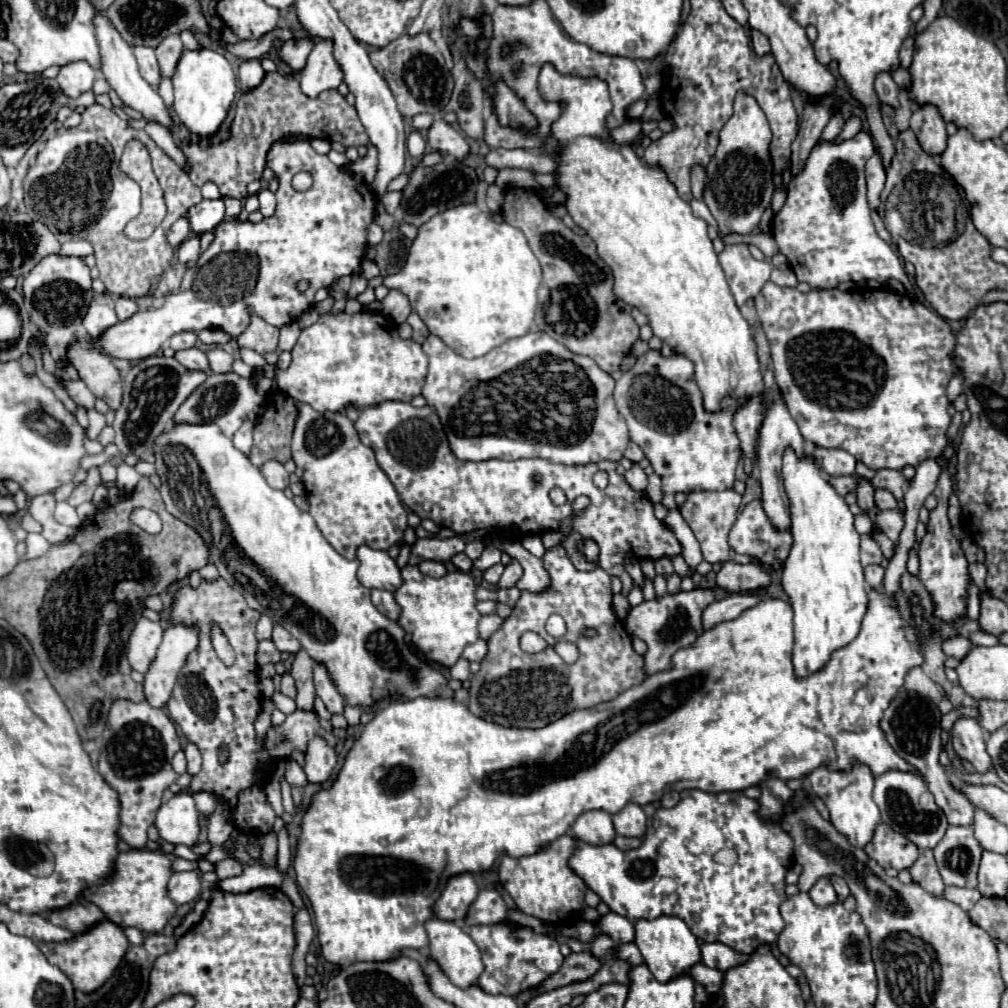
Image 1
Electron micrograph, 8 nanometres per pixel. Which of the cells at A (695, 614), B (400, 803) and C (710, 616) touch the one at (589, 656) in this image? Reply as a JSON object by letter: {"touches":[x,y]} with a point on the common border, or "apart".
{"A":{"touches":[644,666]},"B":{"touches":[549,722]},"C":"apart"}

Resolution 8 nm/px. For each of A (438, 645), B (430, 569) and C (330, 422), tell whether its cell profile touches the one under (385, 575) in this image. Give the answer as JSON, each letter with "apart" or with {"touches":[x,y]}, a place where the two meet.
{"A":{"touches":[401,578]},"B":"apart","C":{"touches":[368,546]}}

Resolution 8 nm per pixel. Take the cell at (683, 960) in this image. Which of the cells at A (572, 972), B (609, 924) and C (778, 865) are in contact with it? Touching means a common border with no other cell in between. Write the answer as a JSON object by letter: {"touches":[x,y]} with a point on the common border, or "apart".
{"A":"apart","B":{"touches":[634,931]},"C":{"touches":[676,916]}}

